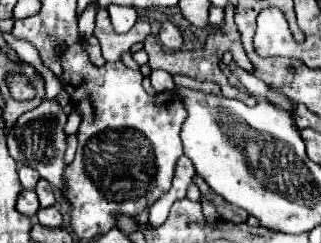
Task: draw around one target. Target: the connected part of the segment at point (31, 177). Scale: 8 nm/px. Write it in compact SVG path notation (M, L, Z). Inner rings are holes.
M20 167L18 169L18 175L20 175L20 183L24 189L34 189L34 185L38 183L38 171L30 169L30 167Z

